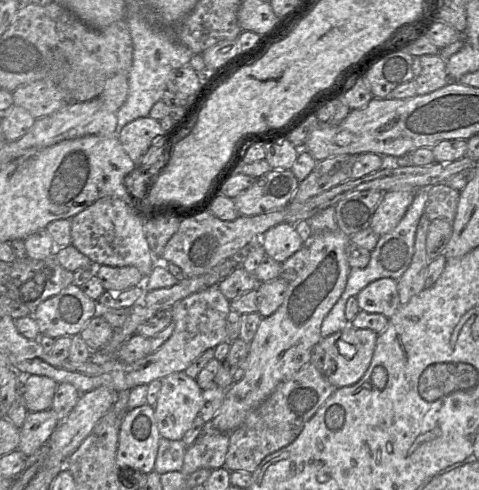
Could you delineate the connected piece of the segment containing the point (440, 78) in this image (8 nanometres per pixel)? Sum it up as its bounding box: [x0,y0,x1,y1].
[415,54,449,95]

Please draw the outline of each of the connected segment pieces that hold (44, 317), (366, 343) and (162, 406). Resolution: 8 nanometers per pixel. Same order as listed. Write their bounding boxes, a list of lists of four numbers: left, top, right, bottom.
[[32,283,97,339],[310,325,378,389],[154,372,202,441]]

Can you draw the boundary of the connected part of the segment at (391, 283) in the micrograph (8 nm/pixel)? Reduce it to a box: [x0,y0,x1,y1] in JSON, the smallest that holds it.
[356,278,400,318]

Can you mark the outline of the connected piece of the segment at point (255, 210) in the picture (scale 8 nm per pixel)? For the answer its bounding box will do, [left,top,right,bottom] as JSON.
[233,169,299,216]

